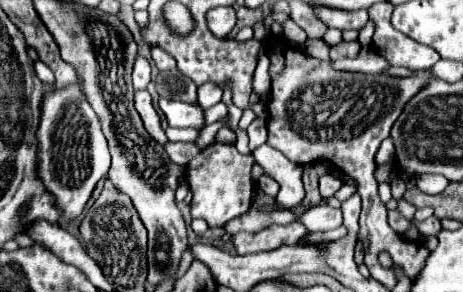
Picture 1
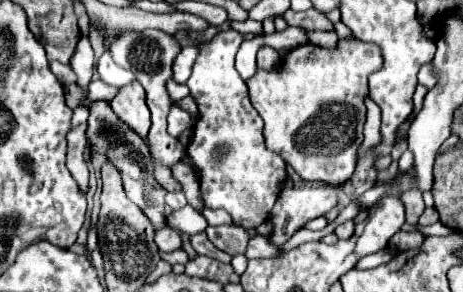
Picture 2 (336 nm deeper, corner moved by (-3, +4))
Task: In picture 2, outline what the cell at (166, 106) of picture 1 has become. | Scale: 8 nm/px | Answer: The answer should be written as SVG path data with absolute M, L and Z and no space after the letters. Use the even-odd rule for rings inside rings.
M105 51L100 57L97 71L102 81L118 88L131 82L131 70L125 70L115 64L109 51Z

